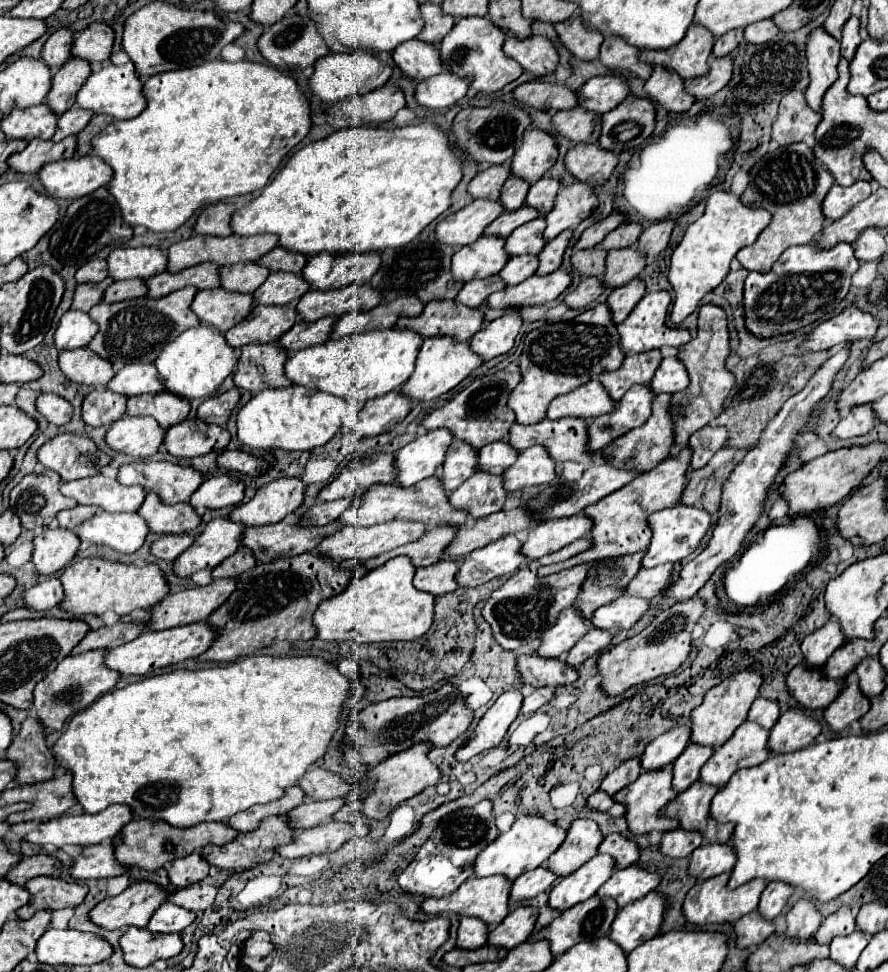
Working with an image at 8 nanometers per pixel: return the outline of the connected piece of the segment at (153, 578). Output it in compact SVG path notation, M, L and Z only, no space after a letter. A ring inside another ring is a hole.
M80 559L66 567L60 581L64 587L64 599L58 607L72 615L104 615L106 611L114 611L122 617L134 609L154 607L154 603L158 603L170 591L162 571L154 563L138 567L104 559Z

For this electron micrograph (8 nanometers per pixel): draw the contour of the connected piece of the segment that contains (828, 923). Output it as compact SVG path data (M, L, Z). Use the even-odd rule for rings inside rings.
M840 907L834 915L828 915L828 917L824 919L824 923L822 923L822 927L816 931L814 939L816 939L818 943L828 945L836 935L850 935L850 933L854 931L854 927L856 927L854 923L856 923L856 919L854 919L850 907Z

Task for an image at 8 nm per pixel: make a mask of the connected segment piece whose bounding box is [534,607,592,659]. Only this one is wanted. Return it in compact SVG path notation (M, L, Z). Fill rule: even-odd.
M574 607L560 611L556 625L552 625L548 631L542 633L540 637L540 647L536 649L534 655L554 659L566 653L590 627L590 623L582 623L582 617Z

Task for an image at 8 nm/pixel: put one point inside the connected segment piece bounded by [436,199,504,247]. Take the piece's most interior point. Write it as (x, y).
(465, 226)

